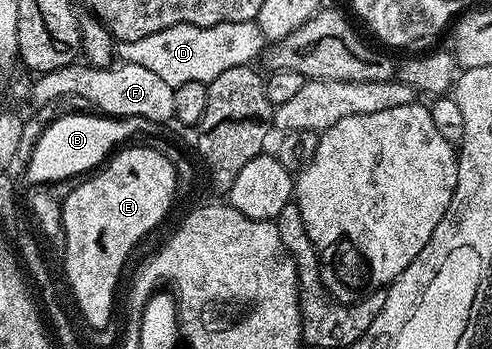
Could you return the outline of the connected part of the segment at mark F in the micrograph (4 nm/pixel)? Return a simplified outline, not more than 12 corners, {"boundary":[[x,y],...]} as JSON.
{"boundary":[[72,64],[40,74],[35,102],[76,94],[100,115],[170,123],[175,91],[123,66]]}

